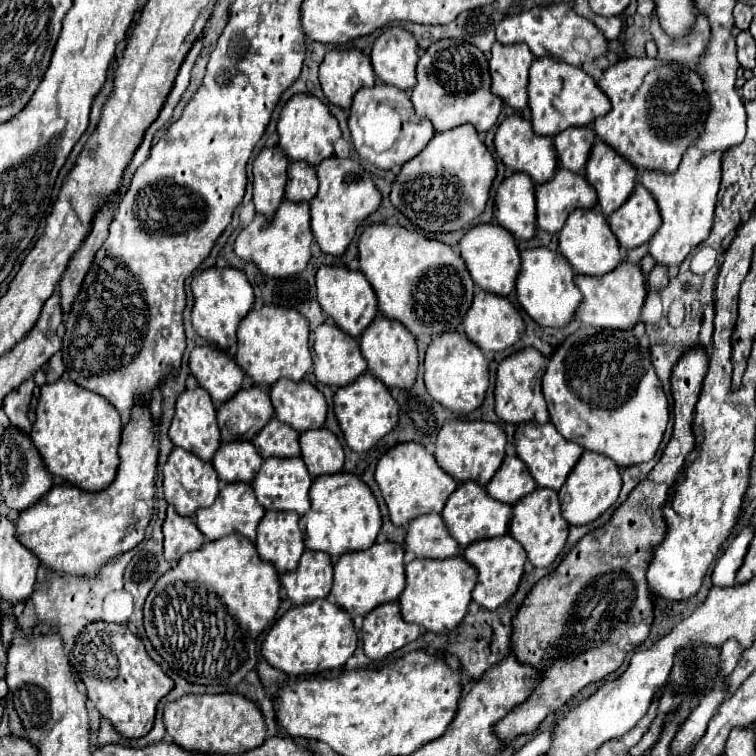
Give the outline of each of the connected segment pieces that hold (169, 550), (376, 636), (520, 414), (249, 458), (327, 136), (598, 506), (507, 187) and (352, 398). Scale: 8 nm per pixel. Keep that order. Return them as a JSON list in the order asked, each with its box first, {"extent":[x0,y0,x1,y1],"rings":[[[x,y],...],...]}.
[{"extent":[163,505,205,563],"rings":[[[171,505],[167,507],[167,517],[163,521],[163,535],[165,535],[163,555],[169,563],[177,563],[185,553],[199,549],[205,541],[195,521],[191,517],[179,515]]]},{"extent":[363,603,421,659],"rings":[[[383,603],[363,619],[363,651],[371,659],[385,659],[389,653],[415,641],[421,629],[403,621],[397,603]]]},{"extent":[495,347,549,423],"rings":[[[525,347],[499,363],[497,381],[495,381],[495,411],[507,423],[525,423],[525,421],[539,421],[545,423],[549,419],[547,403],[541,391],[541,377],[547,367],[547,357],[543,357],[537,349]]]},{"extent":[211,441,263,483],"rings":[[[231,441],[219,447],[211,463],[219,473],[219,479],[231,483],[231,481],[253,481],[263,459],[253,447],[253,443]]]},{"extent":[277,93,341,165],"rings":[[[309,93],[293,95],[277,121],[277,133],[279,133],[279,147],[287,153],[291,161],[307,161],[311,165],[321,163],[323,159],[333,155],[333,143],[341,137],[341,129],[337,119],[331,115],[325,103],[321,103],[317,97]]]},{"extent":[559,451,621,525],"rings":[[[583,451],[581,459],[577,461],[577,467],[571,469],[565,485],[559,491],[561,517],[569,525],[591,523],[617,501],[619,491],[621,491],[619,467],[611,459],[607,459],[605,455],[599,455],[599,453],[593,453],[593,451]]]},{"extent":[495,173,535,239],"rings":[[[513,173],[501,181],[495,193],[495,219],[497,223],[511,231],[517,239],[531,239],[535,233],[535,185],[529,175]]]},{"extent":[333,373,399,453],"rings":[[[363,373],[353,383],[341,387],[333,397],[333,411],[347,445],[359,453],[369,451],[381,437],[385,437],[395,427],[399,419],[397,401],[391,397],[389,389],[379,383],[379,379],[375,379],[371,373]]]}]

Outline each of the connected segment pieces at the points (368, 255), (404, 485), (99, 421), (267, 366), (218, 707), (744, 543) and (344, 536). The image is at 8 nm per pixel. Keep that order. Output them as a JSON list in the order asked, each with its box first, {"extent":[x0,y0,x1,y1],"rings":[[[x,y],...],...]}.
[{"extent":[357,225,473,337],"rings":[[[367,225],[357,243],[359,269],[371,283],[379,313],[401,321],[415,337],[455,331],[473,299],[473,279],[461,255],[403,225]]]},{"extent":[375,441,457,527],"rings":[[[415,441],[391,447],[375,467],[375,481],[389,507],[389,517],[397,527],[407,525],[411,519],[427,513],[441,513],[445,499],[457,489],[455,479],[447,475],[437,465],[435,457]]]},{"extent":[31,379,123,493],"rings":[[[59,379],[41,387],[35,415],[37,419],[31,429],[31,441],[51,475],[57,475],[89,493],[103,491],[111,485],[119,465],[117,449],[123,423],[119,413],[115,411],[115,407],[111,407],[111,403],[107,403],[107,399],[89,393],[77,383]]]},{"extent":[235,305,313,385],"rings":[[[263,305],[261,309],[251,309],[237,329],[235,361],[255,385],[273,385],[281,377],[301,381],[313,365],[307,319],[303,319],[299,311],[291,311],[287,307]]]},{"extent":[163,693,265,755],"rings":[[[239,693],[219,695],[185,695],[165,705],[163,723],[167,735],[181,747],[203,753],[241,755],[265,741],[265,719],[259,707]]]},{"extent":[711,527,753,587],"rings":[[[749,527],[743,529],[733,539],[733,543],[719,557],[719,561],[717,561],[715,569],[713,569],[713,575],[711,575],[711,585],[713,587],[731,587],[731,585],[735,585],[735,573],[743,563],[743,557],[747,553],[747,547],[749,547],[751,539],[753,539],[753,531]]]},{"extent":[301,471,381,555],"rings":[[[341,471],[313,479],[311,509],[301,517],[301,527],[307,549],[343,555],[345,551],[367,549],[375,543],[375,537],[381,529],[381,513],[367,483],[363,483],[353,473]]]}]

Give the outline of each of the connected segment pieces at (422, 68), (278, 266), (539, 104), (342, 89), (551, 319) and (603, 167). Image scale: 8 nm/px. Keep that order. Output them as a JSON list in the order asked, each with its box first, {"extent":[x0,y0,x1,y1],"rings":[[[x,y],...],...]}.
[{"extent":[411,39,503,133],"rings":[[[437,39],[423,51],[417,63],[417,85],[411,101],[415,113],[427,117],[435,131],[449,131],[471,123],[483,133],[495,125],[503,107],[503,101],[491,93],[489,61],[485,53],[461,39]]]},{"extent":[233,199,313,277],"rings":[[[283,199],[273,217],[255,213],[255,219],[237,235],[233,253],[243,261],[255,263],[269,277],[287,277],[301,273],[307,267],[311,259],[311,243],[313,233],[309,229],[309,203],[295,203]]]},{"extent":[529,57,611,137],"rings":[[[541,57],[533,61],[529,71],[529,107],[531,123],[535,123],[533,131],[537,135],[555,137],[569,127],[591,125],[597,117],[609,113],[611,103],[583,69],[551,57]]]},{"extent":[319,49,375,109],"rings":[[[361,49],[329,51],[319,67],[319,83],[329,103],[347,109],[357,89],[375,85],[375,73]]]},{"extent":[515,247,581,327],"rings":[[[547,247],[525,249],[521,253],[521,271],[517,277],[515,295],[525,313],[543,327],[565,327],[581,301],[581,293],[573,283],[571,265],[567,259],[563,259],[561,253]]]},{"extent":[585,137,637,217],"rings":[[[597,137],[585,167],[585,179],[597,191],[597,205],[605,217],[625,203],[635,189],[635,177],[637,171]]]}]

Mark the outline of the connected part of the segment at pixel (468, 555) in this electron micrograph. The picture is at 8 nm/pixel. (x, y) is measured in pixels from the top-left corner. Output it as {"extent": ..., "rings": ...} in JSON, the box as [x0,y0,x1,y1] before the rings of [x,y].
{"extent":[463,535,527,609],"rings":[[[511,535],[475,541],[465,549],[463,557],[479,571],[479,579],[473,589],[473,601],[485,609],[497,609],[517,591],[517,585],[523,575],[523,563],[527,559],[523,547],[519,547],[519,543],[515,543],[515,539],[511,539]]]}

